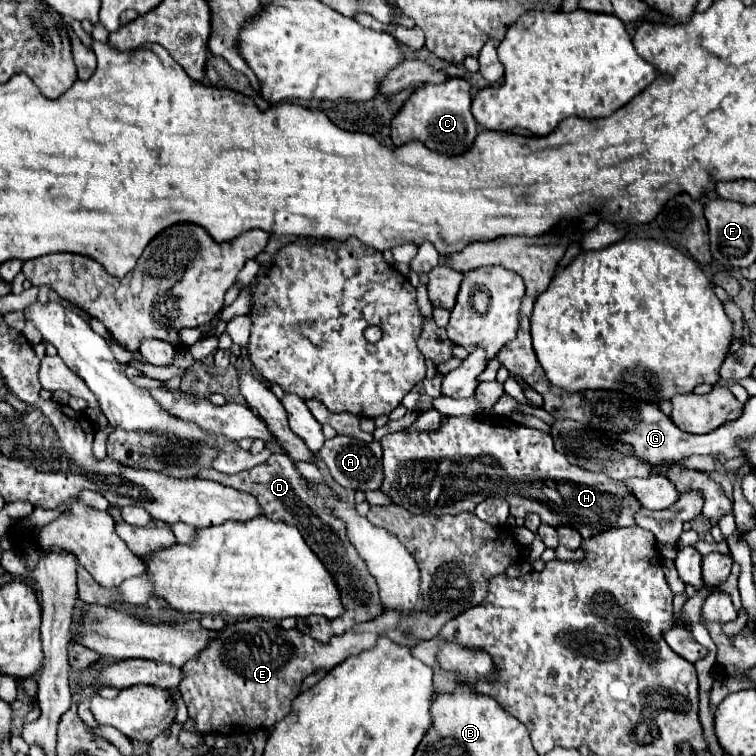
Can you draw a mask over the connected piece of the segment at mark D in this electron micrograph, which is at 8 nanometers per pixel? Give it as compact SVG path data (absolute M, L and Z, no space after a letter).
M276 452L264 464L258 464L252 470L244 470L238 474L222 474L216 470L204 470L204 472L200 472L200 478L216 480L224 486L236 488L240 492L248 492L248 494L256 496L256 500L262 508L262 516L266 516L272 522L286 522L290 526L296 526L300 530L300 534L304 536L304 540L314 550L314 554L324 562L324 566L336 580L336 586L340 586L340 592L342 592L340 602L344 604L346 612L328 622L318 622L318 616L300 618L300 620L296 620L296 628L300 632L312 636L314 640L328 642L332 636L344 634L354 624L374 620L376 616L380 616L384 612L384 604L380 604L376 580L370 576L364 560L360 558L356 548L350 544L350 540L344 532L344 522L336 520L336 516L332 516L328 512L328 508L324 508L324 500L320 500L320 496L316 496L316 488L308 488L308 480L298 472L296 464L286 454Z

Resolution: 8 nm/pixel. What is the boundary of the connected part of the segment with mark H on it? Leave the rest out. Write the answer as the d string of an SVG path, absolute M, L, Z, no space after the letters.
M446 416L440 428L430 432L392 432L382 440L384 448L384 480L380 490L392 500L392 504L406 508L412 514L444 516L474 512L474 508L488 496L500 496L508 500L512 516L538 514L544 524L572 526L582 538L590 538L608 528L624 528L634 524L634 514L640 510L640 502L626 490L622 482L572 466L566 458L554 450L552 438L536 428L518 426L510 418L502 416Z

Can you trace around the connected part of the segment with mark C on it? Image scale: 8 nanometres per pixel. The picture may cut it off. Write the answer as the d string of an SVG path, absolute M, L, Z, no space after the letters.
M448 78L442 84L422 84L392 118L390 138L394 146L402 146L410 140L420 140L430 150L442 154L462 154L478 134L478 124L470 112L470 102L470 84L464 78Z

